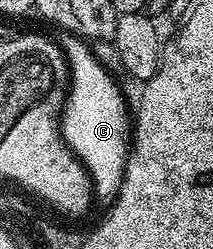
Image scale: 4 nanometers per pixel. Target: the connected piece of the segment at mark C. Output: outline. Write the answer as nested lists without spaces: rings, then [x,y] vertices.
[[[64,32],[56,35],[55,41],[61,47],[69,71],[70,83],[67,87],[65,108],[61,120],[61,132],[65,135],[65,142],[73,150],[73,155],[85,165],[89,173],[89,181],[93,184],[93,197],[99,203],[111,204],[117,199],[121,181],[125,175],[125,160],[129,156],[131,145],[131,114],[127,109],[123,95],[115,79],[101,66],[93,55],[90,47],[75,34]]]

